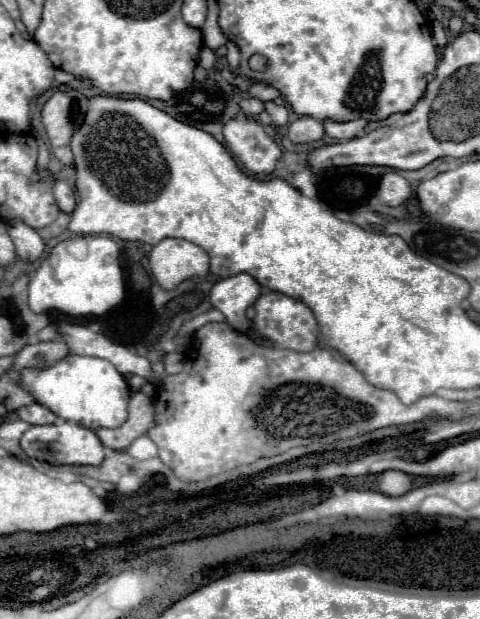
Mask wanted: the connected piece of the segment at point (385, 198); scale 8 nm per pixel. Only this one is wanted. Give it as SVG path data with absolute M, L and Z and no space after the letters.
M385 174L379 182L379 188L377 188L377 198L387 204L387 206L401 206L405 204L409 198L413 196L413 190L411 190L411 184L397 176L397 174Z

